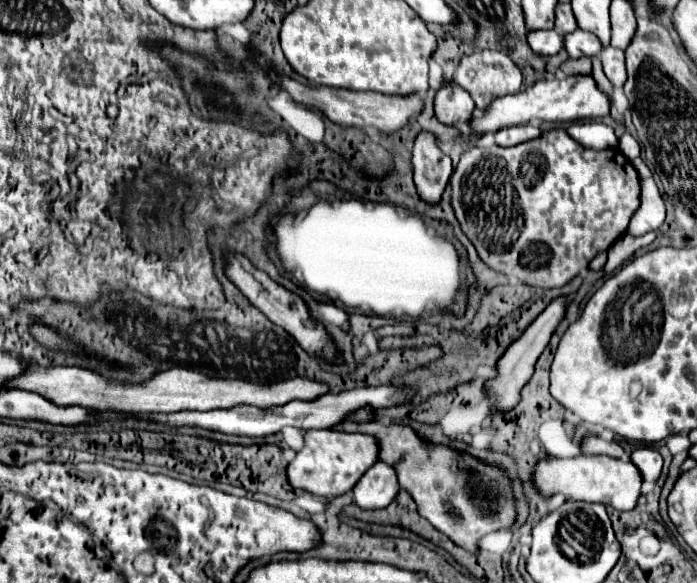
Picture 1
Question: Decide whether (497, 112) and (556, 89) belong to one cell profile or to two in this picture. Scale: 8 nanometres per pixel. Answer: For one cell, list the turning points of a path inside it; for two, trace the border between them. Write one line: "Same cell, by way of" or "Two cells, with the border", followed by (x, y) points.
Same cell, by way of (530, 108)

